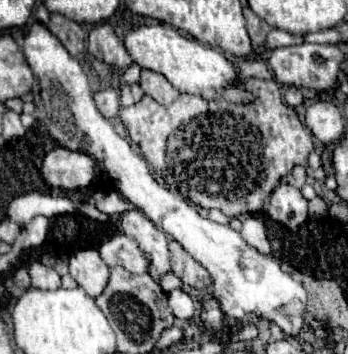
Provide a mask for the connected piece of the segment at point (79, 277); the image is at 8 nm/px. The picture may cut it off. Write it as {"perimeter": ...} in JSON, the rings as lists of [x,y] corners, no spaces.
{"perimeter":[[[82,248],[70,256],[70,274],[88,296],[96,298],[108,284],[110,268],[96,248]]]}

